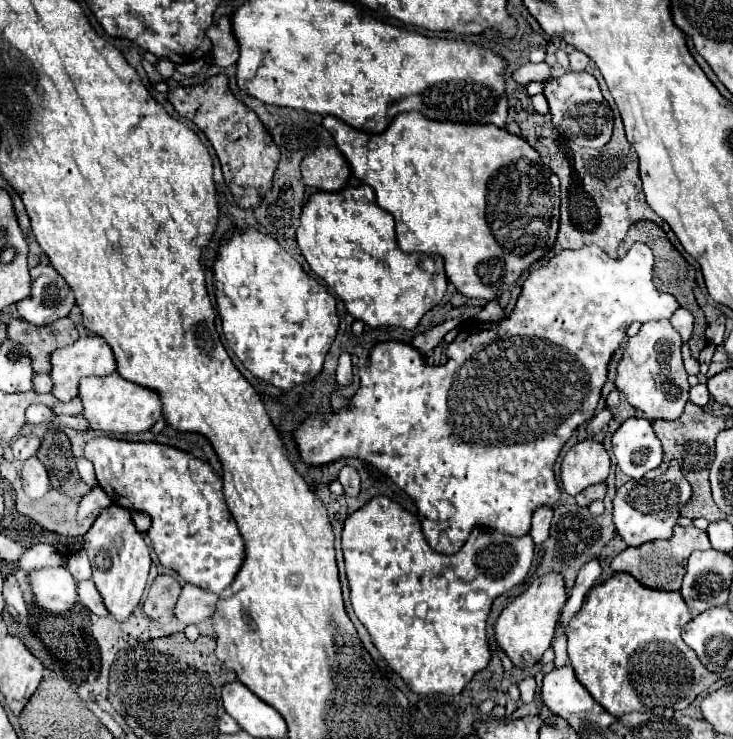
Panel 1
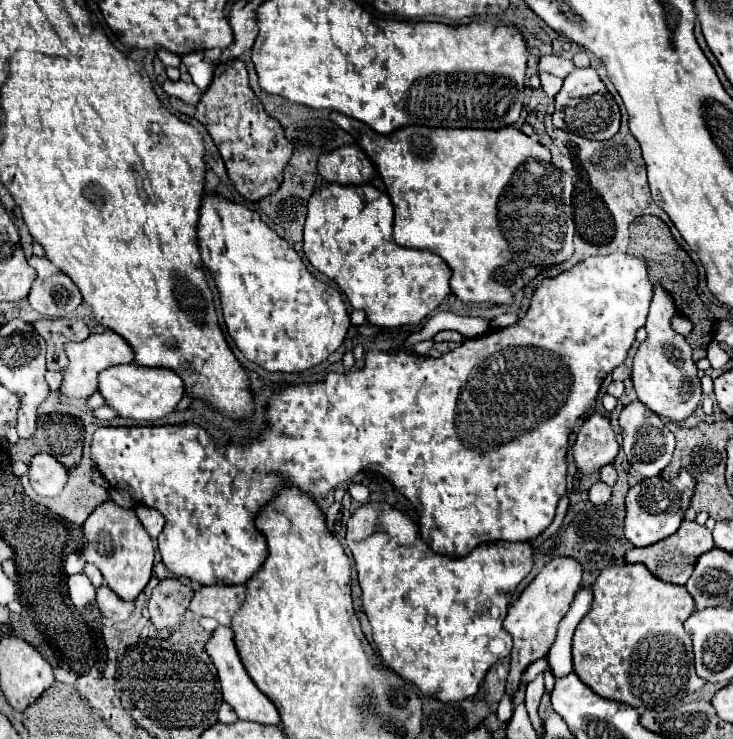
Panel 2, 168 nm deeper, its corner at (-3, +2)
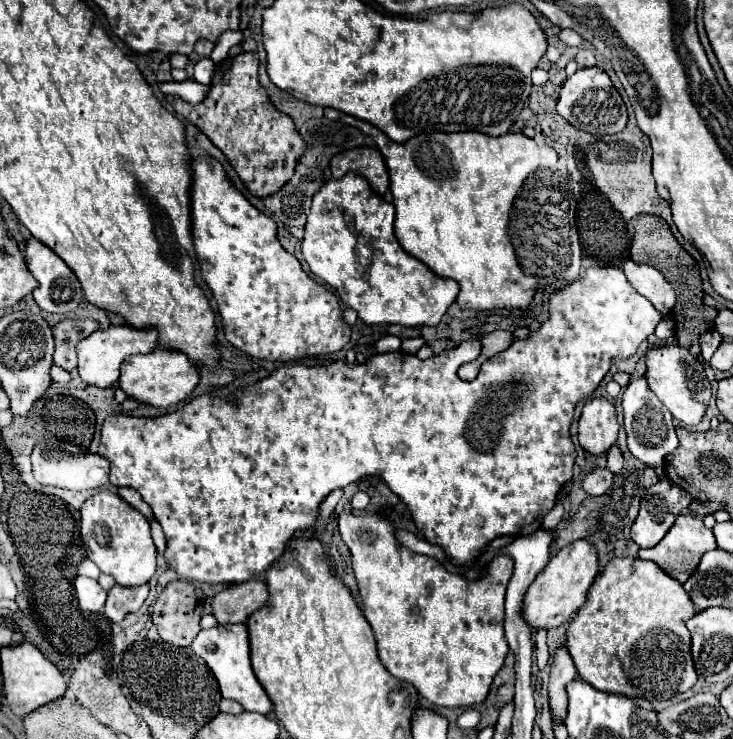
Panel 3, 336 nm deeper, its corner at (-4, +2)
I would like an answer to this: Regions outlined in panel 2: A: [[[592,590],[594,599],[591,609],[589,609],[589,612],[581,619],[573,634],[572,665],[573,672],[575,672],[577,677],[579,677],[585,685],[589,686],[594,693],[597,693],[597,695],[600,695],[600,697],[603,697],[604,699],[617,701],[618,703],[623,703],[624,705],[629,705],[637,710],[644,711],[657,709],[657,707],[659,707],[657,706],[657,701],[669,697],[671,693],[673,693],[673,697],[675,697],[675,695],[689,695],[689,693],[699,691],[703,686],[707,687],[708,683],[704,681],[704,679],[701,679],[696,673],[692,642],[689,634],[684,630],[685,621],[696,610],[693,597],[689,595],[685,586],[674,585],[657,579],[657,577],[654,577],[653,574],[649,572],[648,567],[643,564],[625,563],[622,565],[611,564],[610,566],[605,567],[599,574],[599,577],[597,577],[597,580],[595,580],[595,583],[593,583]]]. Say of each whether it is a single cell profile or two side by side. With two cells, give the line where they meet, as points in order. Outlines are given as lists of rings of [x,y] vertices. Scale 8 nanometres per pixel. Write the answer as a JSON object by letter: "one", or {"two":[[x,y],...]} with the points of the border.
{"A":"one"}

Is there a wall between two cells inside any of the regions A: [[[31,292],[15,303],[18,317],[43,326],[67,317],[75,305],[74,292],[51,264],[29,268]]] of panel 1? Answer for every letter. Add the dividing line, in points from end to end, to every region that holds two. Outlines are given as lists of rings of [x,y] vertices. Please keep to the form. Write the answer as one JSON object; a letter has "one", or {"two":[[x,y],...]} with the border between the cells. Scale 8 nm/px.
{"A":"one"}

